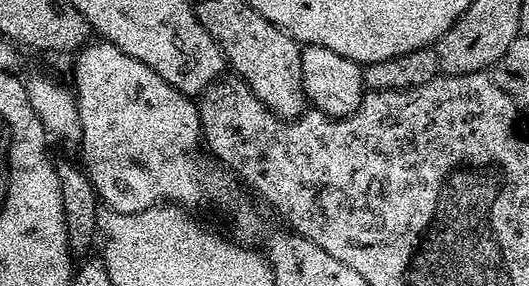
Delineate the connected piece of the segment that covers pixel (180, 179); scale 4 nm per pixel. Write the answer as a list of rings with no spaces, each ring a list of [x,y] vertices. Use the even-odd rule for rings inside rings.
[[[90,42],[76,53],[75,59],[72,87],[75,89],[81,123],[80,163],[97,191],[98,201],[104,207],[106,204],[109,212],[146,212],[162,202],[176,204],[186,210],[193,210],[196,204],[218,204],[229,211],[229,216],[239,231],[245,232],[256,226],[257,212],[241,204],[241,192],[232,184],[234,181],[224,171],[216,172],[215,169],[208,168],[199,157],[193,156],[193,151],[202,147],[203,133],[197,104],[190,97],[163,82],[155,70],[123,54],[123,50],[113,44]]]

